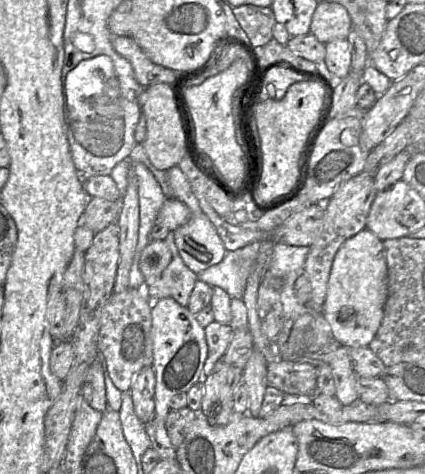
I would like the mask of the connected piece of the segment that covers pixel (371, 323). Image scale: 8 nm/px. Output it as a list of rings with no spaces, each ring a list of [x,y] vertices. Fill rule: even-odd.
[[[363,229],[338,249],[330,271],[323,315],[333,341],[346,348],[366,347],[378,331],[387,299],[387,265],[383,241]]]

